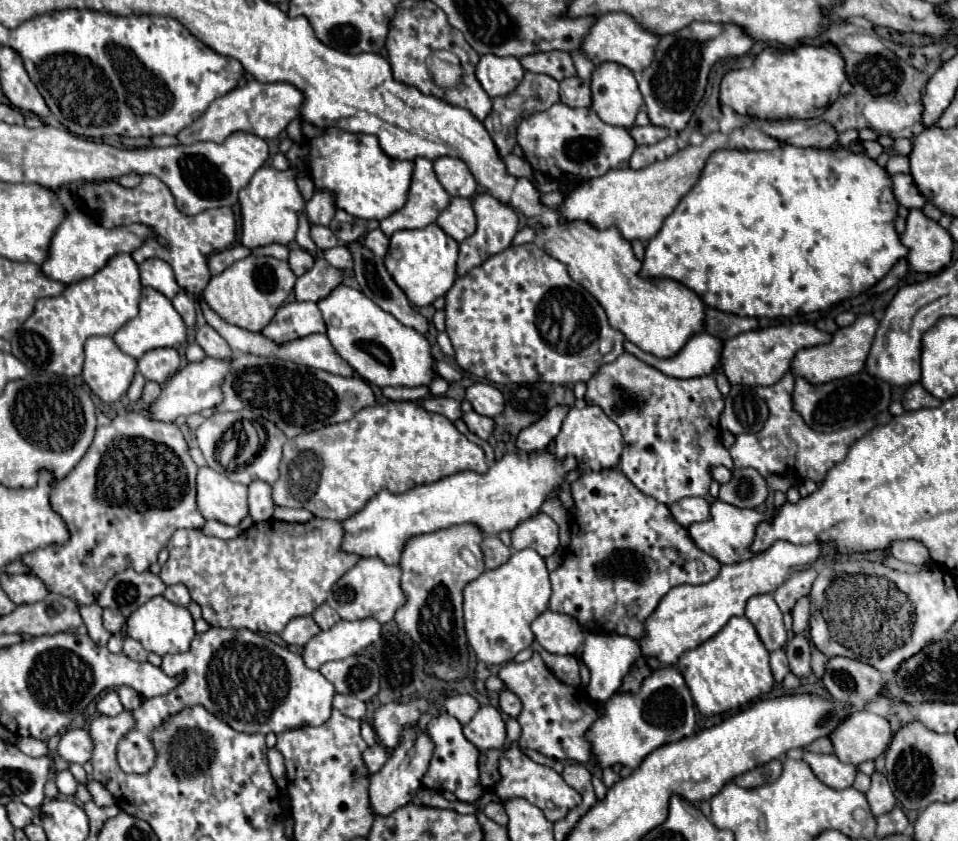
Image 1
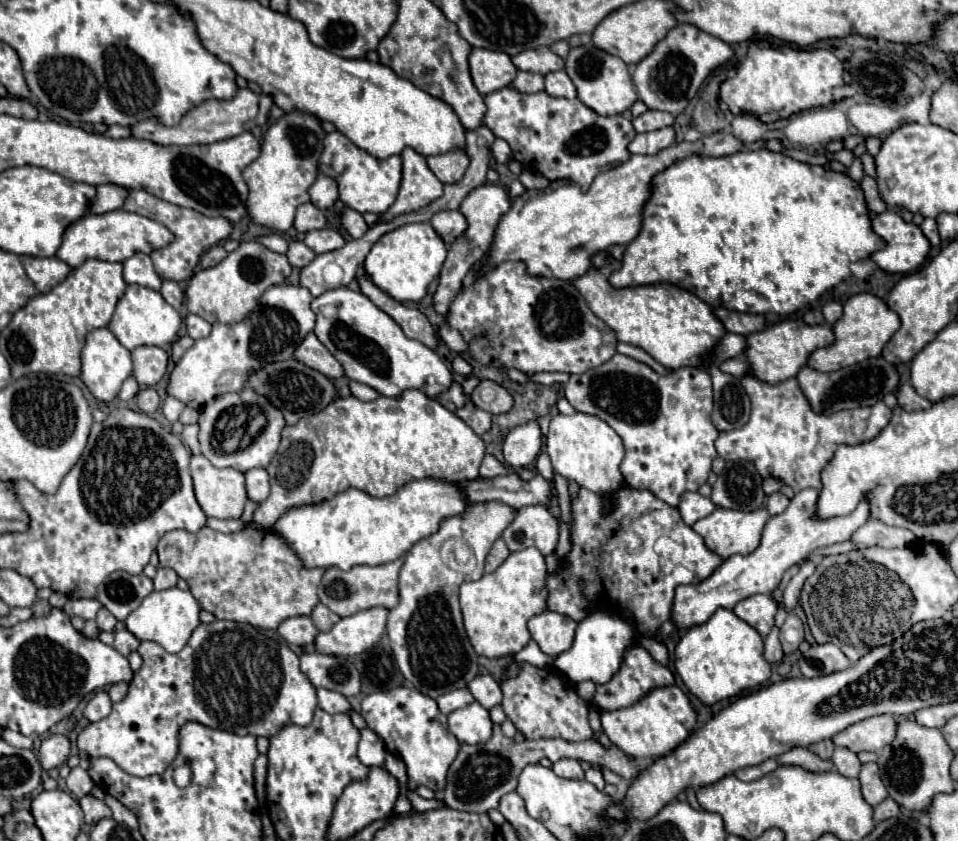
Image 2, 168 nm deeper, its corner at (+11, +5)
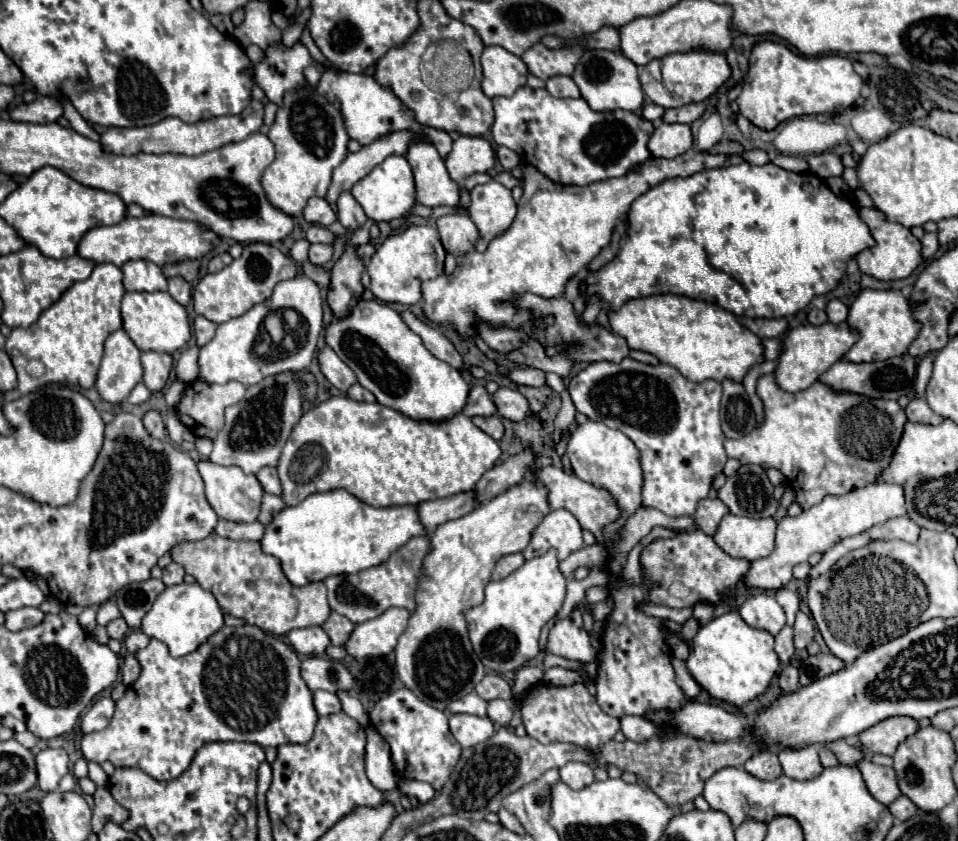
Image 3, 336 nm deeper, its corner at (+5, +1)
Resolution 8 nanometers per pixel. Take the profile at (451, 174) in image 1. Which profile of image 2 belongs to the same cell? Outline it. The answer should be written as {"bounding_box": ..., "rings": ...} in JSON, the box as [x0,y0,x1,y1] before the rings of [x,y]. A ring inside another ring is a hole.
{"bounding_box":[428,148,470,184],"rings":[[[458,148],[458,150],[450,150],[446,154],[438,154],[438,156],[430,156],[428,158],[428,166],[430,170],[436,174],[436,178],[444,184],[452,184],[458,182],[466,168],[470,164],[470,158],[466,154],[466,150]]]}

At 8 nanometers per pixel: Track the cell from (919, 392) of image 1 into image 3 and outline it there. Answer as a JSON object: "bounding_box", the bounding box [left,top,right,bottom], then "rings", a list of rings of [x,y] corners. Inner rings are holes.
{"bounding_box":[906,398,942,424],"rings":[[[922,398],[910,400],[910,404],[906,406],[906,416],[910,422],[922,422],[922,424],[940,424],[942,420],[942,416],[938,416]]]}

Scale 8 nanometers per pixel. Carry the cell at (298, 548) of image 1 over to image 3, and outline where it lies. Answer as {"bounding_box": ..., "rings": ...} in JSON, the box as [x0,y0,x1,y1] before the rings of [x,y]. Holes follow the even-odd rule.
{"bounding_box":[170,532,330,634],"rings":[[[214,532],[204,540],[178,542],[170,550],[170,556],[186,574],[194,576],[204,590],[214,594],[224,614],[242,618],[264,632],[286,634],[292,628],[320,626],[330,614],[324,582],[310,582],[306,586],[290,584],[280,560],[266,554],[260,542],[230,540]]]}

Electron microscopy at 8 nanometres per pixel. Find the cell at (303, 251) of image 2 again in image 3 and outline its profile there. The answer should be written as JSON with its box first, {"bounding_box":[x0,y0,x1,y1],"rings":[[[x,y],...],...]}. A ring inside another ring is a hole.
{"bounding_box":[308,244,332,264],"rings":[[[310,244],[308,258],[312,264],[326,264],[332,258],[332,246],[326,244]]]}

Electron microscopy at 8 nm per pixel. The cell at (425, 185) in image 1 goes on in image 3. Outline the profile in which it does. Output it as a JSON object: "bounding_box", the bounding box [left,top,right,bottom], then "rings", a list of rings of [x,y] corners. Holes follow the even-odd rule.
{"bounding_box":[406,142,460,208],"rings":[[[416,142],[408,148],[406,160],[412,166],[416,182],[416,202],[428,208],[456,206],[460,198],[460,186],[450,180],[444,160],[436,148],[426,142]]]}

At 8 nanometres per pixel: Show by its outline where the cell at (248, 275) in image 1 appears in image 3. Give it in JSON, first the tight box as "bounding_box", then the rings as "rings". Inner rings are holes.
{"bounding_box":[192,242,296,324],"rings":[[[254,242],[246,244],[242,250],[242,256],[236,258],[232,264],[228,264],[224,270],[216,274],[206,274],[198,286],[192,292],[194,300],[194,310],[196,314],[222,324],[230,318],[242,316],[248,312],[254,304],[266,302],[272,296],[272,290],[278,282],[290,280],[296,276],[296,264],[290,256],[282,254],[278,248],[264,244],[264,242]]]}

